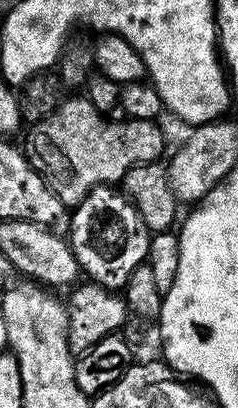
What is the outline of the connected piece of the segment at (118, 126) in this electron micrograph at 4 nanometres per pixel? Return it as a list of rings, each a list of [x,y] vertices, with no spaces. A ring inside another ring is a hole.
[[[65,98],[50,117],[31,124],[28,136],[22,142],[22,150],[28,163],[54,189],[54,193],[69,207],[76,208],[96,187],[116,185],[134,165],[155,163],[164,151],[164,135],[160,132],[159,122],[151,119],[130,119],[127,117],[109,117],[94,107],[90,99]]]

